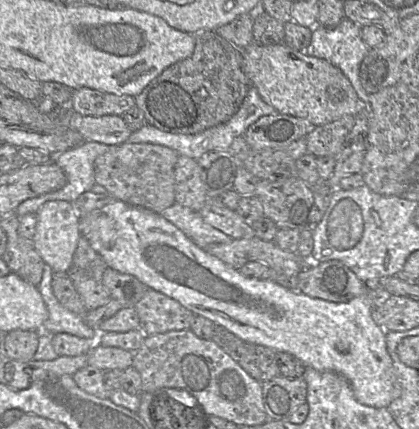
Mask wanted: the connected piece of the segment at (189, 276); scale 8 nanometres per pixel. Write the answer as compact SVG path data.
M115 201L82 215L80 233L90 246L104 259L108 268L136 277L148 288L163 293L182 306L221 325L245 342L266 346L277 351L288 352L305 366L318 371L331 371L342 375L350 383L354 396L363 405L387 408L400 397L402 386L394 369L386 344L386 331L377 325L371 316L376 296L377 282L371 290L347 302L331 302L310 297L299 291L291 291L273 279L245 277L223 261L197 246L182 231L160 214Z

